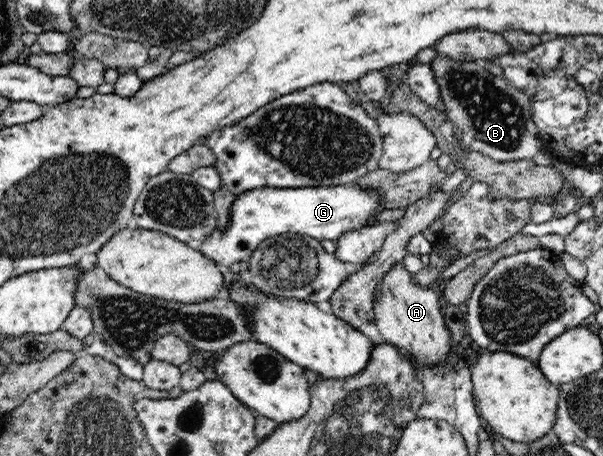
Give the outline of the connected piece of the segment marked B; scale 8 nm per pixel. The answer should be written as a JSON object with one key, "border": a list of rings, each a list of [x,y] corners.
{"border":[[[437,54],[431,62],[431,73],[439,85],[439,97],[446,115],[461,131],[462,144],[490,156],[497,162],[532,159],[542,148],[539,130],[532,119],[532,99],[519,88],[515,88],[503,75],[495,75],[485,68],[486,60],[457,60],[452,56]]]}

